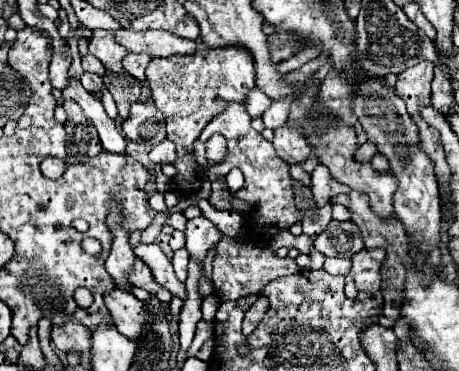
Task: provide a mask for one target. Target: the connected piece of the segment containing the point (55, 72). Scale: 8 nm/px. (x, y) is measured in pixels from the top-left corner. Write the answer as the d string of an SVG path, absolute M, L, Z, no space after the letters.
M54 54L49 65L50 81L54 89L62 91L68 85L68 69L70 69L70 57L62 59Z

